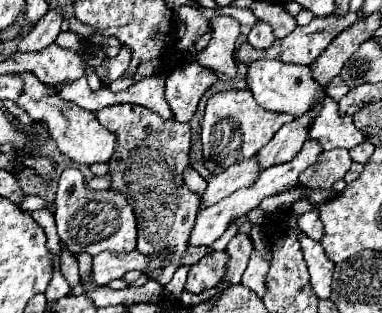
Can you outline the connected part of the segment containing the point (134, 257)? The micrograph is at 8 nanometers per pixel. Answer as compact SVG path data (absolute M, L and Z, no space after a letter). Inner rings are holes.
M101 252L93 256L93 266L91 266L91 282L103 286L109 284L115 278L123 278L125 272L129 270L141 270L145 268L159 268L165 264L165 256L155 256L153 260L141 256L141 252L127 252L127 254L115 254L115 252Z

